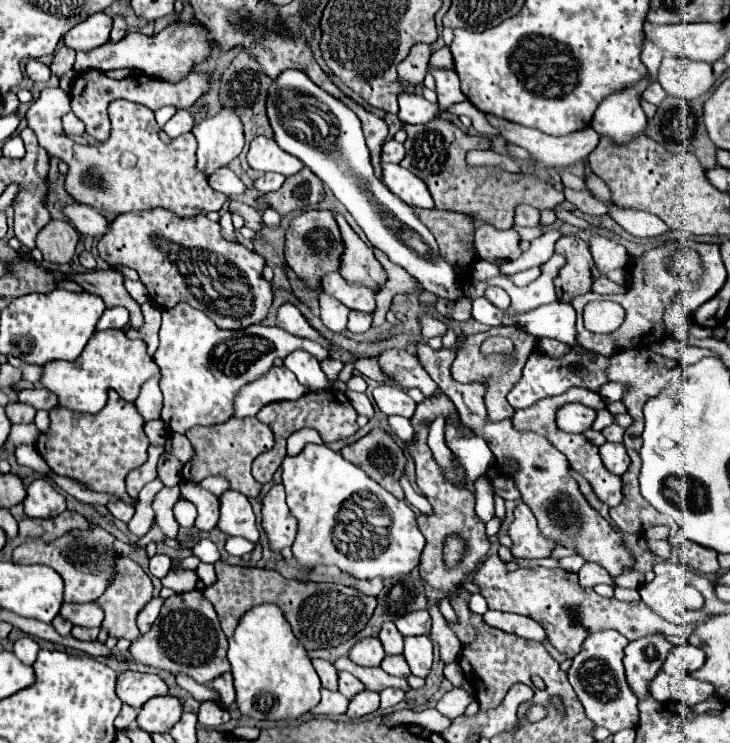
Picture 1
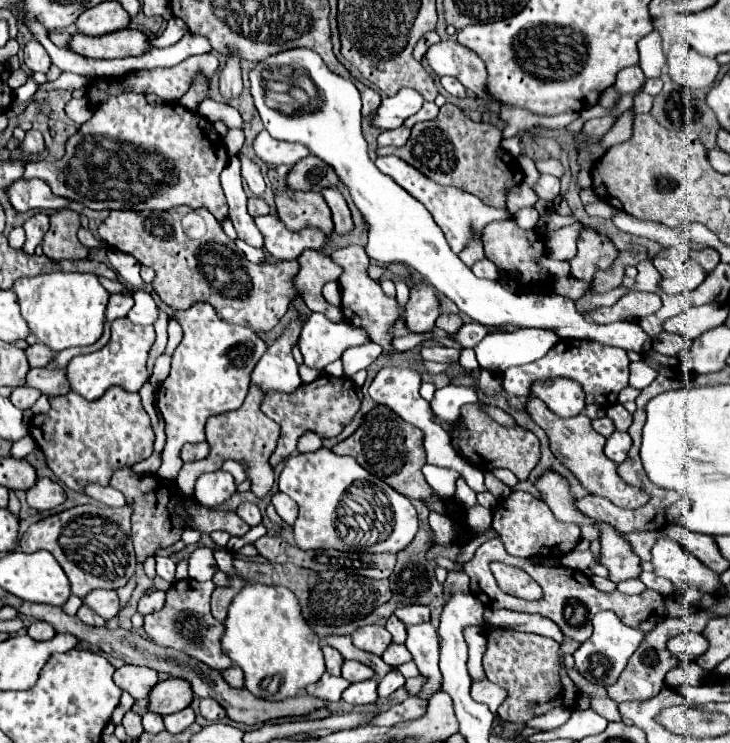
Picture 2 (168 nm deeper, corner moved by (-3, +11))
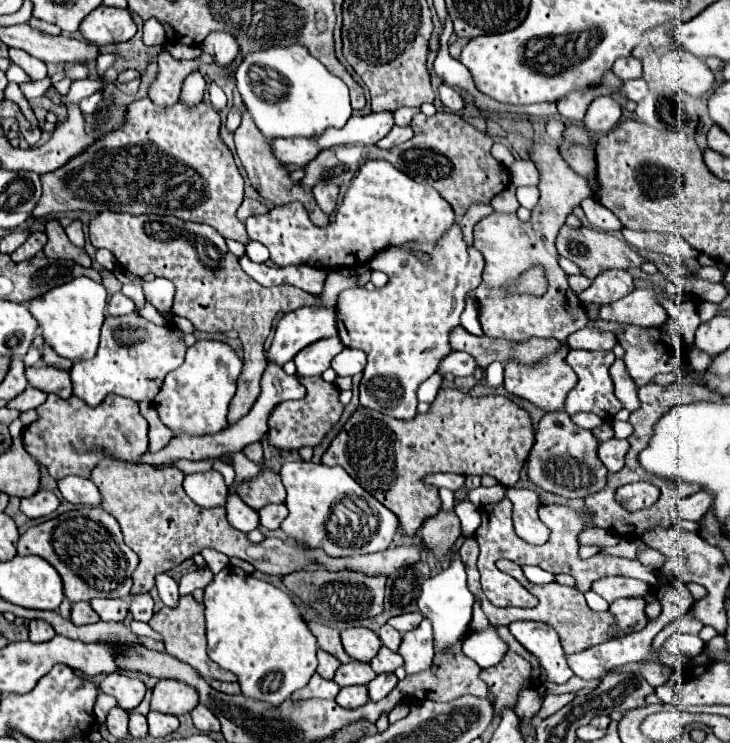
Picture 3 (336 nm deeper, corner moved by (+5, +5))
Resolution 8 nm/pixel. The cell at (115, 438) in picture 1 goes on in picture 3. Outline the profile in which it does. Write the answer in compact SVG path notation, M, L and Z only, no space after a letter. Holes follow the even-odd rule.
M49 394L47 402L43 402L37 412L39 420L27 426L23 432L25 448L39 464L49 470L55 480L61 480L69 474L89 478L93 466L101 460L101 454L115 456L119 460L137 460L149 448L147 420L139 414L139 404L123 396L111 394L99 406L91 408L77 396L63 400L55 394Z

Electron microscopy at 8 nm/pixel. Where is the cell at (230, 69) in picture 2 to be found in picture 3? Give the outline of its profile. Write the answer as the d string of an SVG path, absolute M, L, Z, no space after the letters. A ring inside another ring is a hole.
M213 32L201 42L201 50L211 54L215 58L217 66L225 68L227 64L231 64L235 60L235 56L239 52L239 46L237 46L237 38L233 34Z

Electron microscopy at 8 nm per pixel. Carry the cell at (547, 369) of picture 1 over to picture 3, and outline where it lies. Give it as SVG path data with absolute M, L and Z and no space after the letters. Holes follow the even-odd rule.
M571 350L567 354L567 364L575 370L577 375L577 384L566 397L564 411L568 414L577 414L577 412L593 412L603 420L611 420L623 404L617 400L613 394L613 382L609 378L609 366L613 364L615 356L613 352L589 352L589 350Z

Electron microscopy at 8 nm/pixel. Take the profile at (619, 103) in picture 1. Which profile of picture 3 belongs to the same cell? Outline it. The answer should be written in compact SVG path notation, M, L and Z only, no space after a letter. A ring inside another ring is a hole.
M617 58L617 62L613 64L613 72L621 78L621 80L629 80L629 78L641 78L641 60L639 58Z

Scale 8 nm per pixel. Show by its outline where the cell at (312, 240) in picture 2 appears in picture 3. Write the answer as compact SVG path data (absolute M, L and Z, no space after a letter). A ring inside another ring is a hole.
M367 160L359 168L357 176L351 180L341 204L337 206L331 222L325 228L319 228L309 220L309 214L305 206L301 206L301 202L289 202L285 206L275 206L267 214L251 216L245 224L247 224L249 238L267 246L273 264L281 268L291 266L291 264L307 264L307 266L315 266L321 270L337 270L337 268L365 266L371 262L375 252L381 252L389 246L405 244L411 240L435 242L441 238L445 230L449 230L453 222L455 222L455 214L451 206L441 198L441 194L435 188L411 180L387 160Z

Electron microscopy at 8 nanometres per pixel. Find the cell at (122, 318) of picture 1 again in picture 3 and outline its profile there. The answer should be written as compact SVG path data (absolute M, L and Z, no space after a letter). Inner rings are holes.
M121 292L113 294L113 296L109 298L109 302L107 302L107 312L109 312L111 316L131 314L133 310L135 310L133 300L131 300L131 298L127 298L127 296L125 296L125 294L121 294Z

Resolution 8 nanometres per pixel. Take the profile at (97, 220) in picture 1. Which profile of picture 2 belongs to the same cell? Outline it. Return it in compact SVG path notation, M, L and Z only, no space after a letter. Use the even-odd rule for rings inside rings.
M19 178L17 182L11 184L7 192L9 192L9 200L13 208L19 212L27 212L31 208L61 210L71 204L71 200L65 200L63 196L53 196L51 188L39 178L33 178L33 180Z

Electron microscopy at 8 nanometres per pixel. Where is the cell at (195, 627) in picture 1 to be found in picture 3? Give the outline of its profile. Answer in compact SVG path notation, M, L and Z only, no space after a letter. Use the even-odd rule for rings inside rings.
M183 596L179 600L179 606L177 608L163 608L161 612L157 612L149 626L159 632L163 636L163 642L165 642L165 650L167 654L171 654L173 658L189 664L191 668L197 670L199 676L203 676L205 680L225 680L225 682L237 682L237 676L223 670L221 666L217 666L213 660L209 660L207 656L207 640L205 640L205 618L203 618L203 604L197 604L193 600L193 596Z

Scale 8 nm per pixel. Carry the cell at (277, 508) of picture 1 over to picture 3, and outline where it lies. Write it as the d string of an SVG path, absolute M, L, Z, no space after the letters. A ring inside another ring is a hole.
M269 504L269 506L263 506L259 510L259 516L261 516L261 524L269 530L277 530L279 524L287 518L287 506L285 504Z

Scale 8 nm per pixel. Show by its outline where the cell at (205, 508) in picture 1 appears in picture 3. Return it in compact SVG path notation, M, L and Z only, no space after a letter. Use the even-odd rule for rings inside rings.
M207 470L207 472L195 472L187 474L183 488L187 496L201 508L213 508L213 506L225 506L227 502L227 486L217 474L217 470Z

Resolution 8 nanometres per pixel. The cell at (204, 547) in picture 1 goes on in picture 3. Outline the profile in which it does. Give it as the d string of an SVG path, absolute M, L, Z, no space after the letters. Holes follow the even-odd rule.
M227 566L205 588L207 654L239 678L243 696L279 706L295 690L307 686L317 670L317 640L301 618L291 596L241 568Z

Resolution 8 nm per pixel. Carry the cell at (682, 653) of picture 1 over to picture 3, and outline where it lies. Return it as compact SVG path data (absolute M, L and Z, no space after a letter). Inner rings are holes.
M673 634L673 636L663 644L663 648L665 648L667 652L671 652L671 654L695 658L697 654L703 652L705 642L703 642L699 636L693 636L693 634Z

